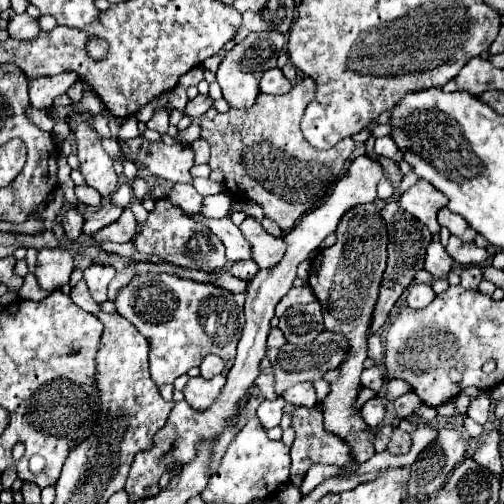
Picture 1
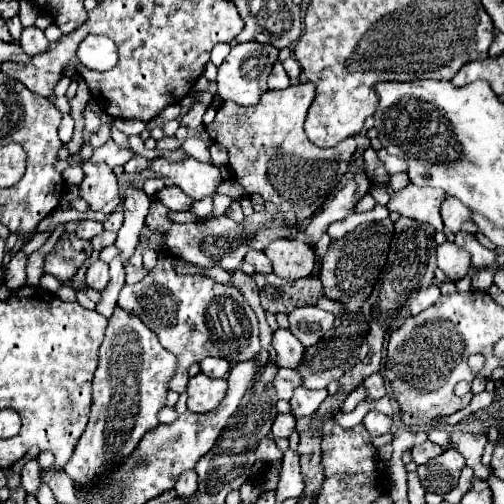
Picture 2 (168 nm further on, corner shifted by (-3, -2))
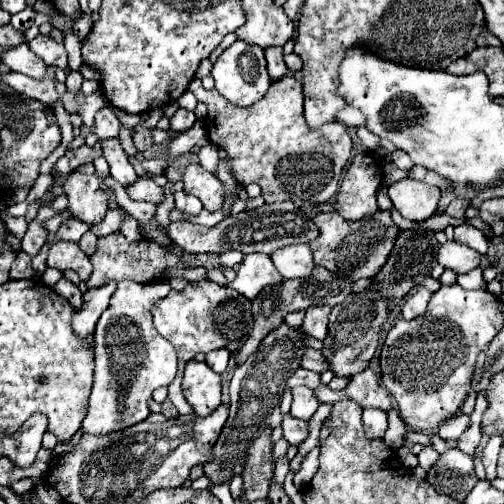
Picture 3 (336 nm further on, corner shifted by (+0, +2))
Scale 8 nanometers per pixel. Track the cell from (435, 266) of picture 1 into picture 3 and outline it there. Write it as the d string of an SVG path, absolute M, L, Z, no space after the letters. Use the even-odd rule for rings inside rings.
M451 240L451 242L445 242L439 248L437 260L439 260L441 266L451 268L453 272L465 274L465 272L469 272L469 270L473 270L473 268L477 268L481 264L481 254L473 252L465 244L459 244L459 242Z

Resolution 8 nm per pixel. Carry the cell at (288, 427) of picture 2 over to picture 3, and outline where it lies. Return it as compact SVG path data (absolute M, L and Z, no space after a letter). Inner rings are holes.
M291 414L283 416L283 424L281 426L283 426L283 438L293 446L299 446L301 442L305 442L305 438L309 434L307 422L299 420L299 418L293 418Z

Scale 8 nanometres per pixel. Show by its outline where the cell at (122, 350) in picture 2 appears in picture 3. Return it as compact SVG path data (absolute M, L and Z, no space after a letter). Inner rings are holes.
M123 280L117 284L107 312L99 318L95 330L95 382L89 398L89 412L81 430L85 434L107 434L125 430L149 416L149 400L155 388L169 386L177 372L173 346L155 330L151 308L157 298L171 292L167 280L155 284L137 284Z

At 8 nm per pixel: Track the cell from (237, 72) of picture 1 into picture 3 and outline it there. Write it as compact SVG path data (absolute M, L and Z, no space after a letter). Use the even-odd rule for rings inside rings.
M243 40L233 42L217 60L213 66L213 78L215 78L215 90L227 98L229 102L237 106L251 106L259 98L265 96L267 88L271 86L271 78L267 74L265 66L265 54L259 46L249 46Z

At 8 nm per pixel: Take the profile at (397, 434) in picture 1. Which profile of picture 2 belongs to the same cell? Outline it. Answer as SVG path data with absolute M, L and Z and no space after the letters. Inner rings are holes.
M424 442L424 444L418 444L412 448L412 460L420 466L420 464L426 464L426 460L436 458L440 452L442 452L442 446L432 444L432 442Z

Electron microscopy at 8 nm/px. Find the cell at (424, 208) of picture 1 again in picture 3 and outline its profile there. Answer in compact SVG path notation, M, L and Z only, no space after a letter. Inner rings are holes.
M405 178L389 186L389 198L403 218L423 222L435 214L441 190L437 186Z

